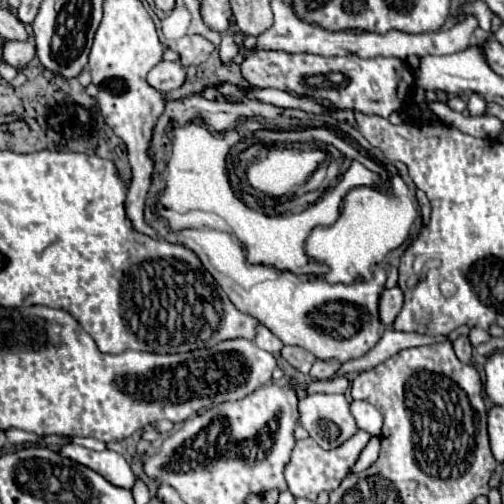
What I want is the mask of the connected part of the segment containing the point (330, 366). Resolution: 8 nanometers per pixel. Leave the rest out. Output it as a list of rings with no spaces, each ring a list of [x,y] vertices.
[[[317,361],[317,363],[311,367],[309,375],[311,375],[313,379],[319,379],[319,381],[333,379],[333,377],[335,377],[335,373],[339,371],[339,367],[341,367],[341,365],[343,365],[341,361]]]

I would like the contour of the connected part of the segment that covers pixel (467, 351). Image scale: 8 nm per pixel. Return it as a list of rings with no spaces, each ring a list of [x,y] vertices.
[[[459,335],[459,337],[453,341],[453,349],[455,349],[455,355],[459,357],[459,361],[471,363],[471,351],[473,351],[473,347],[471,347],[467,335]]]

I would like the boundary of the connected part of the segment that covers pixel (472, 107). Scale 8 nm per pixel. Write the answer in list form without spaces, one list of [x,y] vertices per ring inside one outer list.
[[[471,95],[467,101],[467,109],[471,115],[483,115],[485,107],[487,107],[487,103],[479,95]]]

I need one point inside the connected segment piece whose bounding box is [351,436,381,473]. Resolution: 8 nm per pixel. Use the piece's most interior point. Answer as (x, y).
(369, 455)

